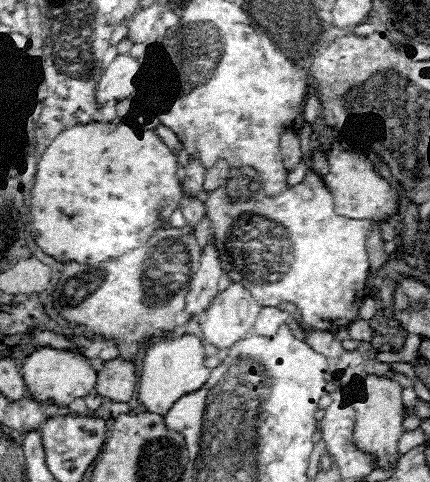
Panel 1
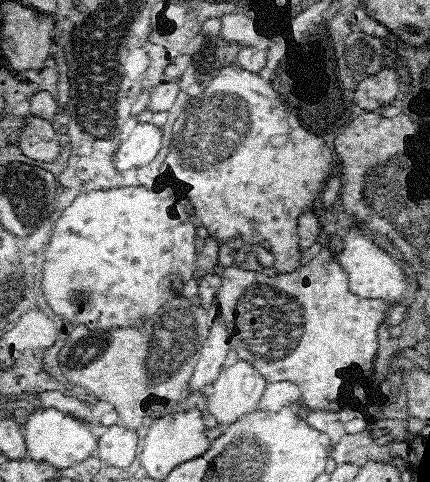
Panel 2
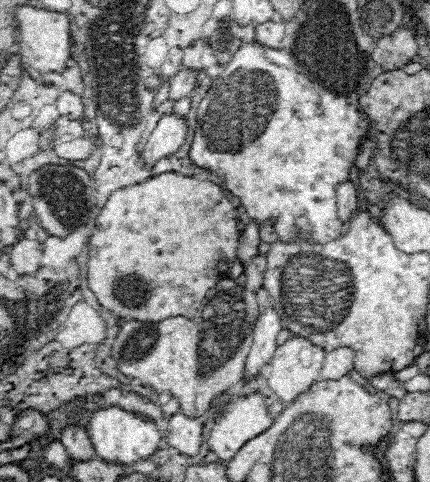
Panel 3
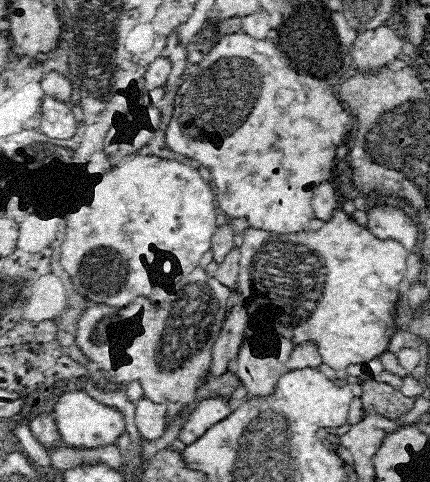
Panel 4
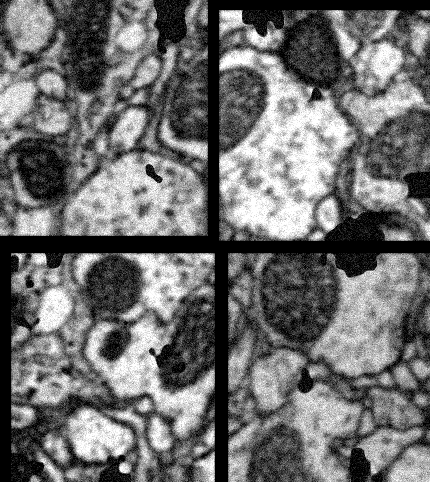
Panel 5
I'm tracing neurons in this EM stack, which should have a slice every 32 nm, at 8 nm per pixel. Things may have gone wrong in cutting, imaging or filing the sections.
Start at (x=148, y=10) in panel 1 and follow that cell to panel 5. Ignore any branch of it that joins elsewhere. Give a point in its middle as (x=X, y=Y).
(x=149, y=72)

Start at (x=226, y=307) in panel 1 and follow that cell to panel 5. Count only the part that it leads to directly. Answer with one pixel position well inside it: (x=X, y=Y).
(x=271, y=377)

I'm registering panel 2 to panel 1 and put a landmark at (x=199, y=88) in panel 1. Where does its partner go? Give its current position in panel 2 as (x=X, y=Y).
(x=221, y=157)

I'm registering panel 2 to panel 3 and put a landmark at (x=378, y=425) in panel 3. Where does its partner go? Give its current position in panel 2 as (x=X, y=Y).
(x=312, y=463)

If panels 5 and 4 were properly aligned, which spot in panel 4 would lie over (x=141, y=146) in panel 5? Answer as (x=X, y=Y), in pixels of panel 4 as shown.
(x=148, y=151)

